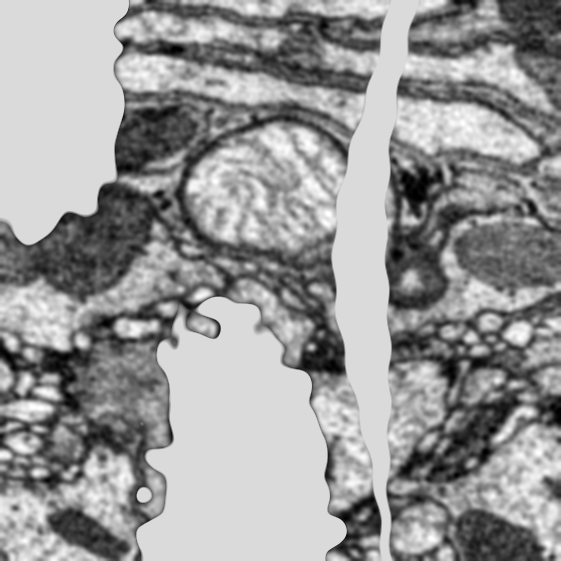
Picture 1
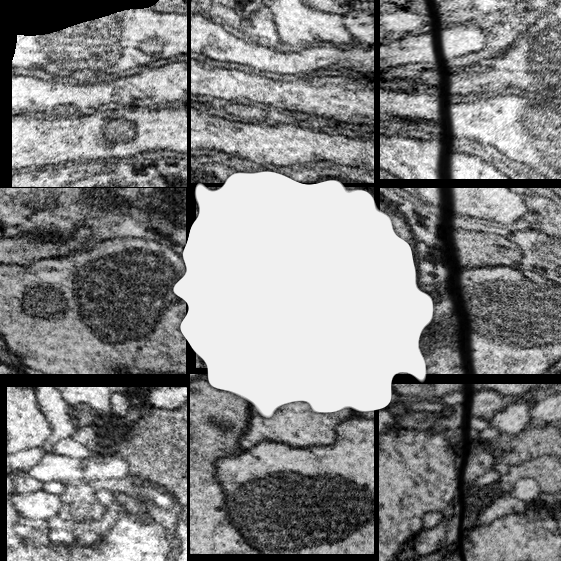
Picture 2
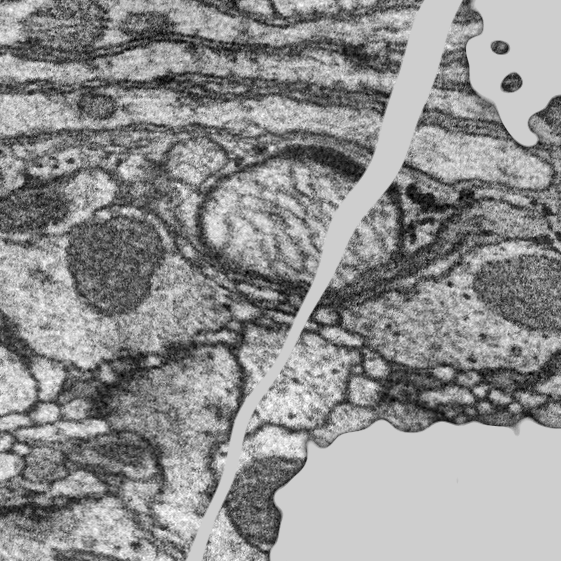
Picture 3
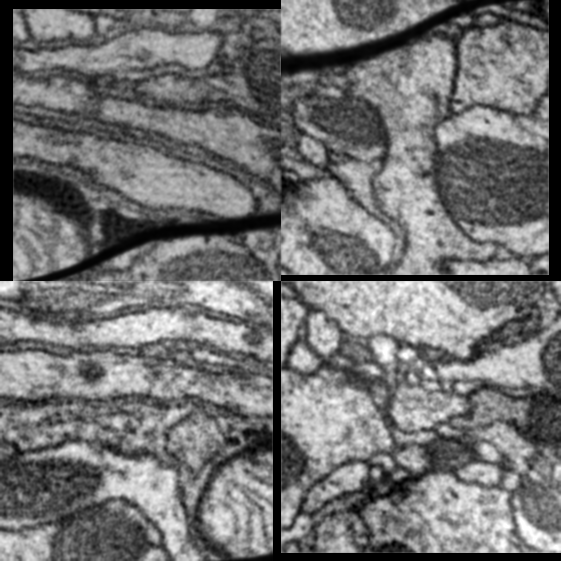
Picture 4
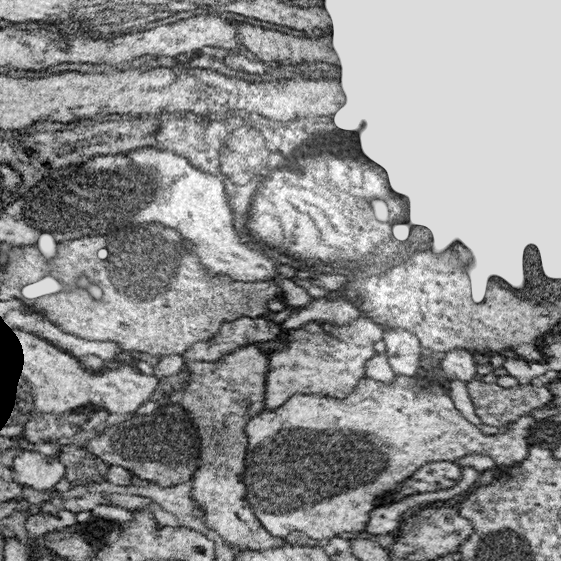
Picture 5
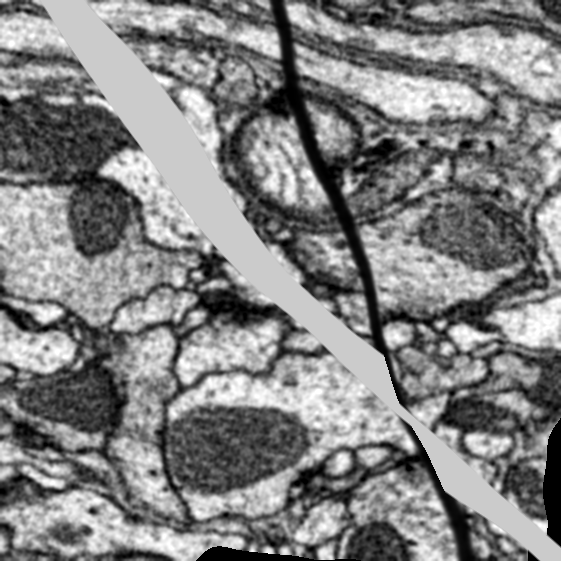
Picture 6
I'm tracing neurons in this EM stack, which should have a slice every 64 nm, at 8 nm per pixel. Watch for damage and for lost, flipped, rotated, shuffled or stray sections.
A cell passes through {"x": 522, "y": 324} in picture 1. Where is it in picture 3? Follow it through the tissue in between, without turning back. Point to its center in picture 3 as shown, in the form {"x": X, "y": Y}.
{"x": 529, "y": 402}

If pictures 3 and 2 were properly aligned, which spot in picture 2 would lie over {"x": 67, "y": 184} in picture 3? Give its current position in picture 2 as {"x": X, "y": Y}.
{"x": 75, "y": 215}

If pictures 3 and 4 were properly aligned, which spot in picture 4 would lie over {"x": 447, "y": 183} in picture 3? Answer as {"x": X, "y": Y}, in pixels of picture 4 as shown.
{"x": 150, "y": 213}

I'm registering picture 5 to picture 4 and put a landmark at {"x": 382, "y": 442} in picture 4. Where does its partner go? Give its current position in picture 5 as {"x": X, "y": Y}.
{"x": 472, "y": 439}

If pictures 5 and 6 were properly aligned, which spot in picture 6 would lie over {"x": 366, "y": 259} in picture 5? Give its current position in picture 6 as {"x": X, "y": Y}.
{"x": 325, "y": 220}

